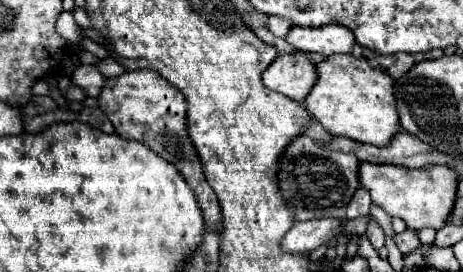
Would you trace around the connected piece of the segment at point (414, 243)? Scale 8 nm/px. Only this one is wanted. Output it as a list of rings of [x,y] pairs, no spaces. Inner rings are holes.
[[[407,228],[405,232],[401,232],[401,234],[397,234],[395,240],[397,240],[397,246],[399,246],[399,250],[401,250],[403,254],[413,252],[413,250],[421,244],[417,232],[415,232],[415,230],[409,230],[409,228]]]

